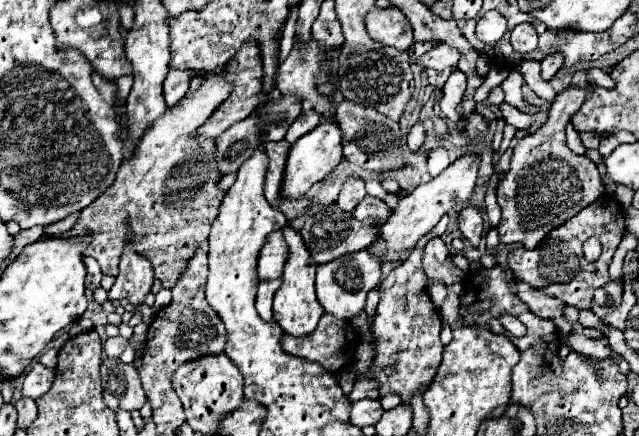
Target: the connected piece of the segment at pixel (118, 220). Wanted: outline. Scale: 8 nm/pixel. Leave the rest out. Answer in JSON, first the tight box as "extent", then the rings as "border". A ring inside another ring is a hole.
{"extent":[64,65,234,289],"border":[[[222,65],[206,73],[200,89],[180,99],[178,105],[164,113],[164,117],[158,117],[158,121],[140,137],[136,149],[120,165],[114,185],[86,207],[74,227],[66,231],[64,237],[92,237],[84,255],[94,257],[104,275],[118,275],[124,245],[132,243],[138,255],[146,253],[154,277],[162,281],[162,287],[172,289],[188,265],[188,257],[192,257],[196,249],[208,253],[210,225],[218,215],[226,191],[218,187],[222,175],[216,171],[216,139],[200,137],[196,129],[204,125],[204,121],[230,97],[234,89],[234,85],[222,77],[224,69],[226,67]],[[140,197],[146,197],[146,215]],[[144,235],[146,245],[142,243]]]}

